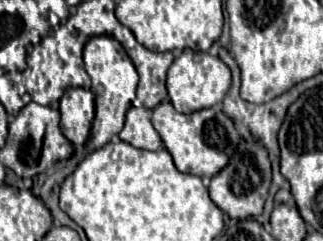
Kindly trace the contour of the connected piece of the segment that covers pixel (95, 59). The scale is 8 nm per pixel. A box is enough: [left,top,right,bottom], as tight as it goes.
[83,36,137,152]

